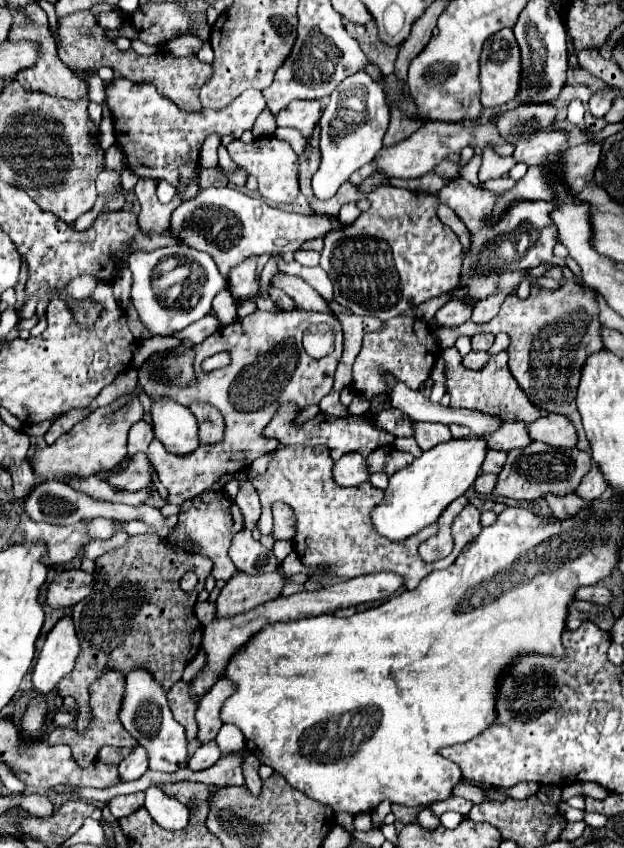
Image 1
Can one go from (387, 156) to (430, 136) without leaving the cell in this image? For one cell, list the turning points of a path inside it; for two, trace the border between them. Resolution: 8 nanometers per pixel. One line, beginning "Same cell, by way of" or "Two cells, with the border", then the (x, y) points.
Same cell, by way of (408, 146)

